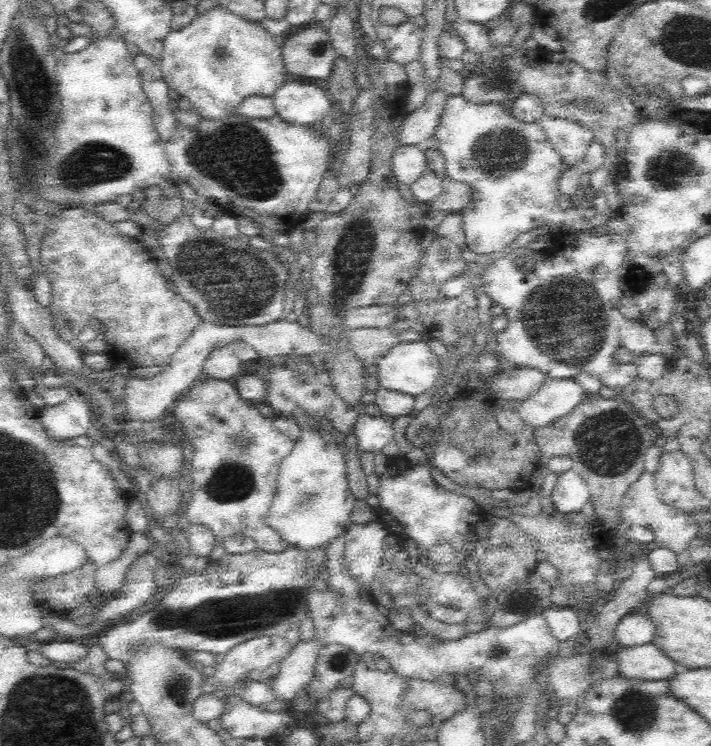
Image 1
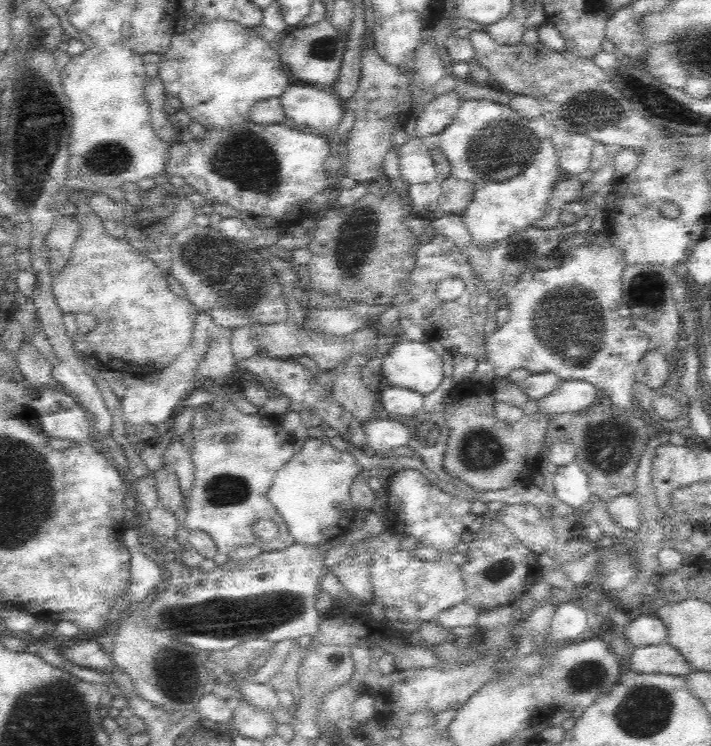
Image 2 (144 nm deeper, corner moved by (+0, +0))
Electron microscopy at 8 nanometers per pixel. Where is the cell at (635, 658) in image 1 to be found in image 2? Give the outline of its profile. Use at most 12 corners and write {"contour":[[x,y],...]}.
{"contour":[[666,642],[630,650],[636,674],[686,676],[692,668]]}

